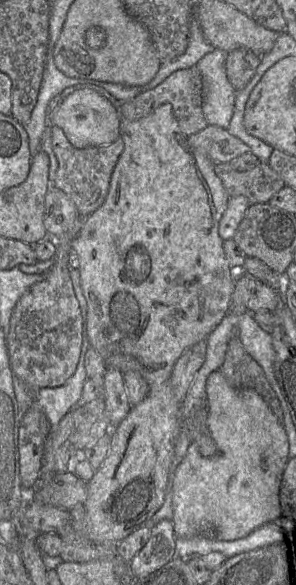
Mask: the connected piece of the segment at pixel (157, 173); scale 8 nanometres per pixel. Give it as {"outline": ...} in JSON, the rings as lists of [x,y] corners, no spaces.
{"outline":[[[170,104],[158,106],[149,115],[134,121],[122,121],[120,138],[124,149],[111,175],[109,190],[103,204],[82,219],[79,231],[71,242],[71,249],[79,256],[80,284],[87,302],[87,335],[89,344],[103,358],[108,368],[121,373],[137,371],[149,385],[169,381],[175,362],[189,347],[207,336],[223,320],[229,311],[235,286],[236,272],[229,266],[219,235],[219,223],[230,197],[221,179],[215,173],[215,163],[198,149],[191,146],[188,136],[179,127]]]}

